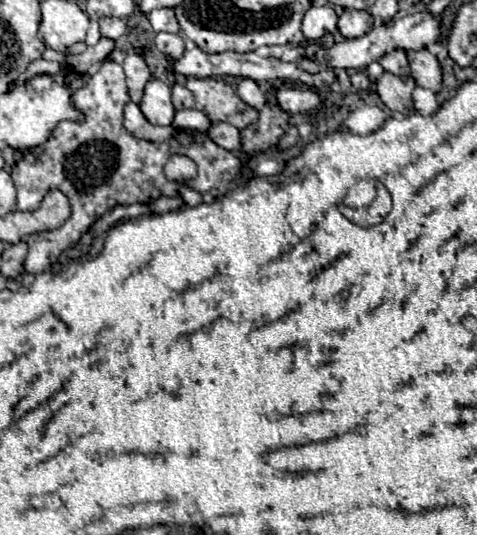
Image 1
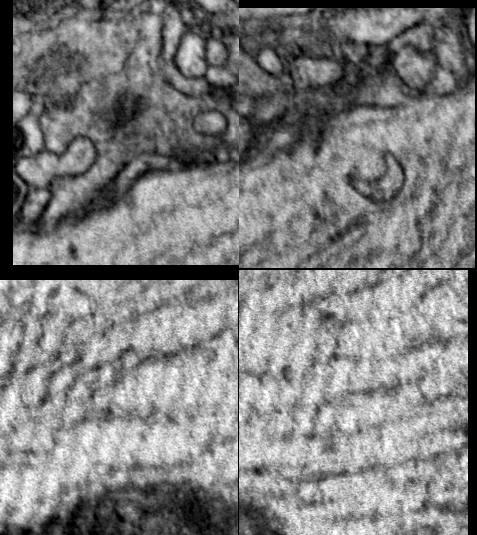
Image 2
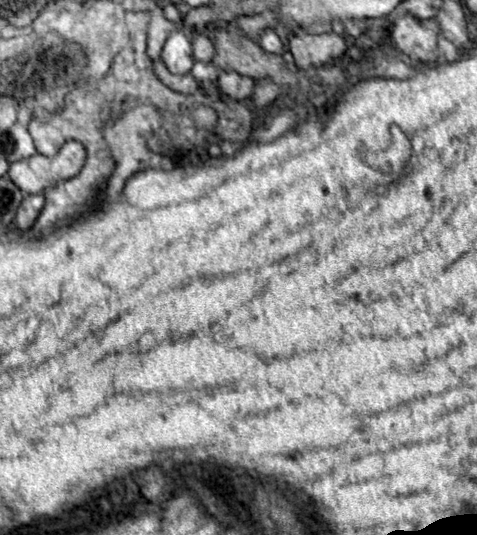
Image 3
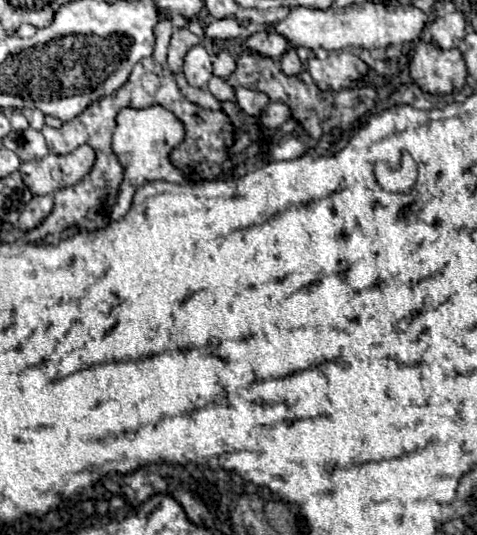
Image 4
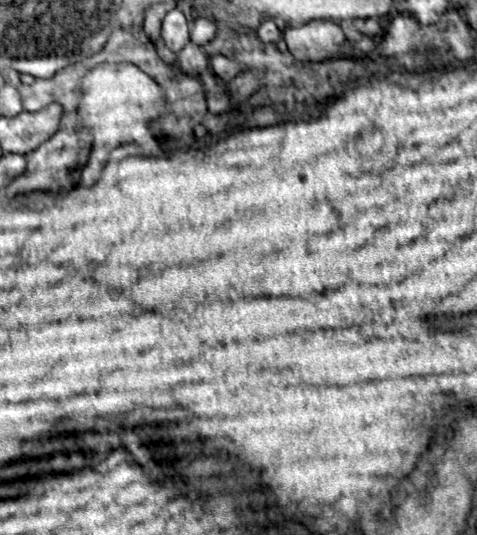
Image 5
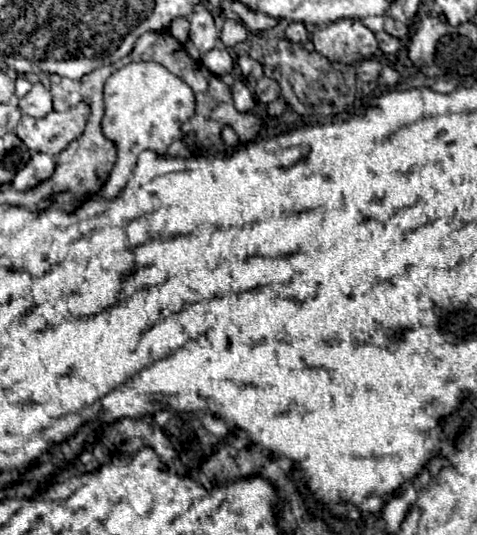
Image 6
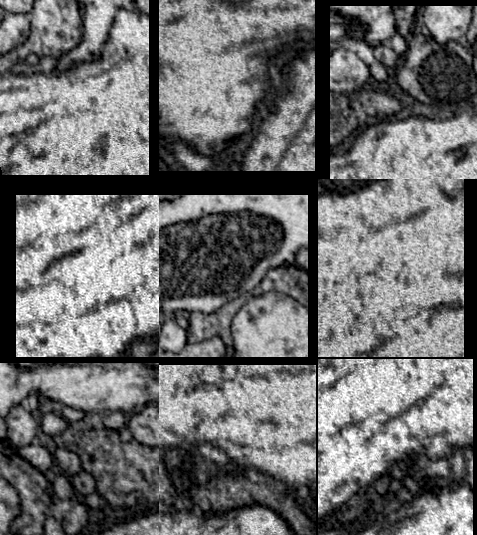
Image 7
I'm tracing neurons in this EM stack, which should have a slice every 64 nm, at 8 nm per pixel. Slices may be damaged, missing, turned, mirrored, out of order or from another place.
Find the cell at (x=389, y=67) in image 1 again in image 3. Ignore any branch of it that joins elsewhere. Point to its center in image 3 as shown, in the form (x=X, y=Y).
(x=423, y=4)

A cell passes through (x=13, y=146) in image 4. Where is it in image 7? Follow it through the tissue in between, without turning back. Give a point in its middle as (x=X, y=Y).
(x=174, y=338)

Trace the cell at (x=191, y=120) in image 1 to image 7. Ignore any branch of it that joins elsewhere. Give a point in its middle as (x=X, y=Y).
(x=37, y=454)

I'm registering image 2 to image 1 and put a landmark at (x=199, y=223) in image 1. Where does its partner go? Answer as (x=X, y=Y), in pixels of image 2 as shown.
(x=225, y=176)

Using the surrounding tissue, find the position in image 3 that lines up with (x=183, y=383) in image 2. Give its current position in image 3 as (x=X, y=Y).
(x=202, y=363)

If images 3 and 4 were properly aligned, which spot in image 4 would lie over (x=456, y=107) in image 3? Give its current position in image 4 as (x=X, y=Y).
(x=471, y=139)

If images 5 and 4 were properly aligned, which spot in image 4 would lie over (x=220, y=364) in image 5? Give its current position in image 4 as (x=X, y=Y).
(x=258, y=398)

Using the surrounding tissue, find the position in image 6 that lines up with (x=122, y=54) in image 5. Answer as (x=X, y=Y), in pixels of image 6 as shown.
(x=150, y=55)

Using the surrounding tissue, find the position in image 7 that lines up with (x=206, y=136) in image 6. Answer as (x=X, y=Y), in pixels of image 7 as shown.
(x=31, y=529)

